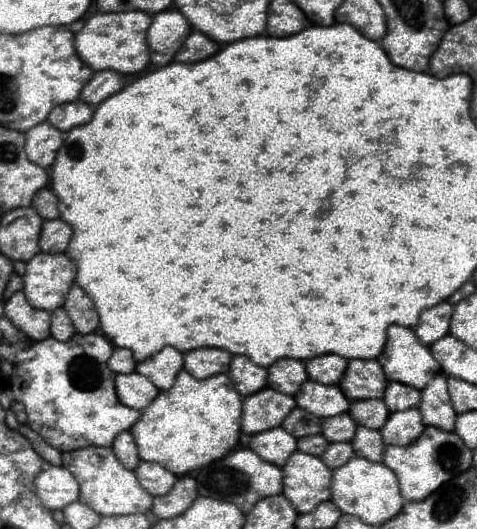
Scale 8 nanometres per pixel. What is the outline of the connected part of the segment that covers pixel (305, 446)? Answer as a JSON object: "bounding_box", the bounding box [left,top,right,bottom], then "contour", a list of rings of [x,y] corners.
{"bounding_box":[297,434,327,456],"contour":[[[315,434],[315,436],[303,436],[297,440],[297,448],[301,452],[307,452],[307,454],[313,454],[313,456],[321,456],[323,450],[327,448],[327,440],[321,436],[321,434]]]}

